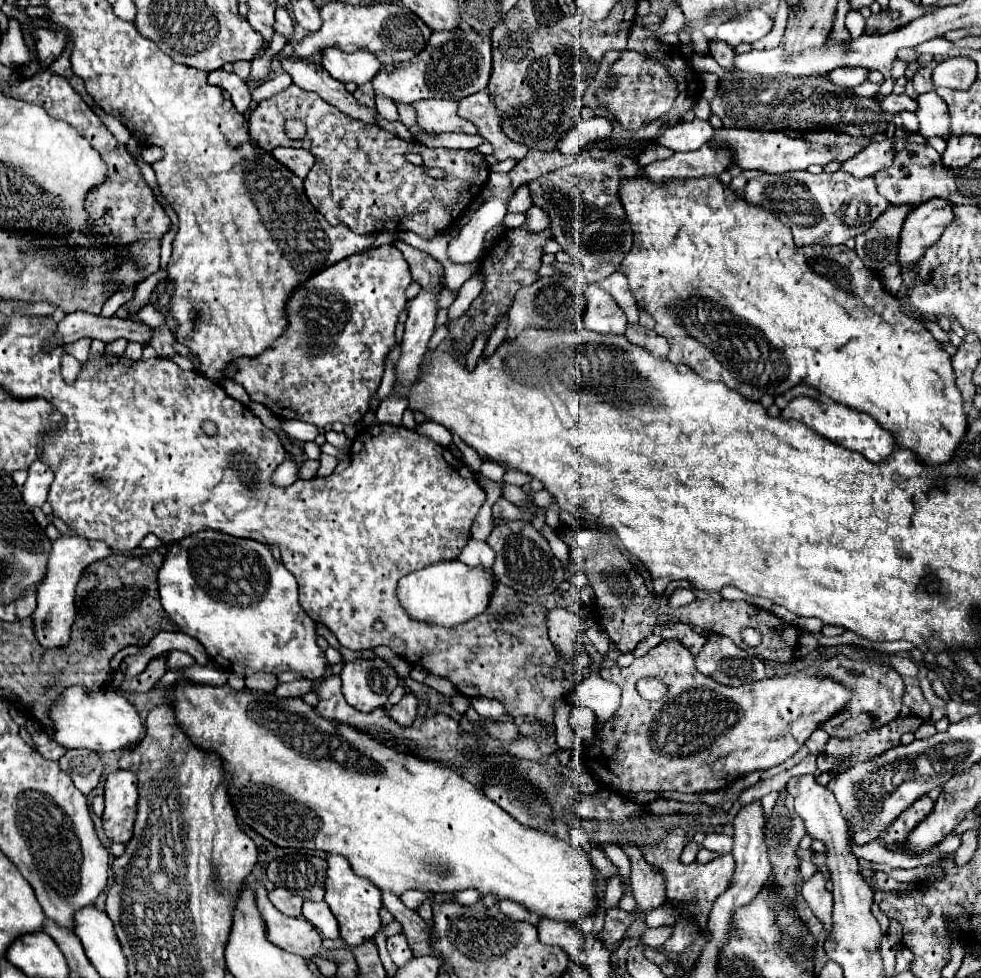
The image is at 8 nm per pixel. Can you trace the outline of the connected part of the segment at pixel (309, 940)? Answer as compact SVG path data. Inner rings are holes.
M251 881L251 887L255 891L257 909L267 925L267 939L273 945L277 945L289 953L301 955L305 959L315 957L315 955L319 955L319 951L325 949L319 933L315 931L315 927L311 927L311 923L307 923L305 919L287 917L279 909L275 909L275 905L269 901L267 889L261 881Z

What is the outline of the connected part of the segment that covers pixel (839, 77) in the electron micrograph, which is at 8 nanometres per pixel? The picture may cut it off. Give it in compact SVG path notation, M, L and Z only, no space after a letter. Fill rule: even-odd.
M837 67L835 71L831 71L829 73L829 77L837 83L837 85L841 85L841 87L853 87L853 85L857 85L857 83L861 83L861 81L865 81L867 79L867 73L864 70L868 70L861 67Z

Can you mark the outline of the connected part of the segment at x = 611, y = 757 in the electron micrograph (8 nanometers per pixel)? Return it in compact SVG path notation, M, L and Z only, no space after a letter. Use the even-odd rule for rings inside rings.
M661 641L645 657L635 659L629 667L607 667L599 673L607 681L615 681L621 687L621 707L601 727L595 723L591 743L583 745L583 759L587 769L609 789L617 793L639 791L681 791L681 793L707 793L731 787L737 779L753 771L765 771L781 765L789 759L809 735L833 713L845 707L851 691L833 679L817 677L803 669L787 675L773 675L757 683L741 687L725 687L713 679L701 675L695 667L695 655L689 653L679 641ZM639 679L661 679L667 685L667 693L659 701L645 701L637 691ZM601 735L615 735L615 745L609 751L599 749Z

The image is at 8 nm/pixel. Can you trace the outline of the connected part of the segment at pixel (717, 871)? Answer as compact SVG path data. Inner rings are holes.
M673 829L671 837L663 839L659 845L653 845L653 847L643 847L643 857L657 869L663 871L663 877L667 881L667 895L669 899L675 899L679 901L679 911L683 909L691 909L695 915L697 915L697 923L701 925L701 929L705 927L707 923L707 915L713 907L713 901L727 889L729 881L731 881L731 875L733 875L733 869L735 869L735 861L731 855L721 855L713 861L709 861L707 865L697 865L697 863L691 863L691 865L683 865L679 861L679 855L683 851L683 847L687 845L687 837L685 837L685 831L683 829Z

